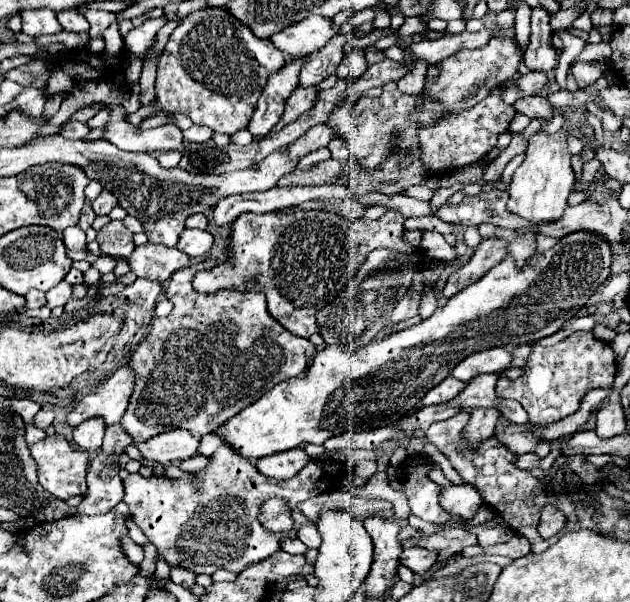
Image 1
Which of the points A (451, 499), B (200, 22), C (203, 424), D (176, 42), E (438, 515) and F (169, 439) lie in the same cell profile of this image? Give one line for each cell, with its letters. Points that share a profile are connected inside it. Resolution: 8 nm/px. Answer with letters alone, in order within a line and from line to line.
A
B D
C
E
F

